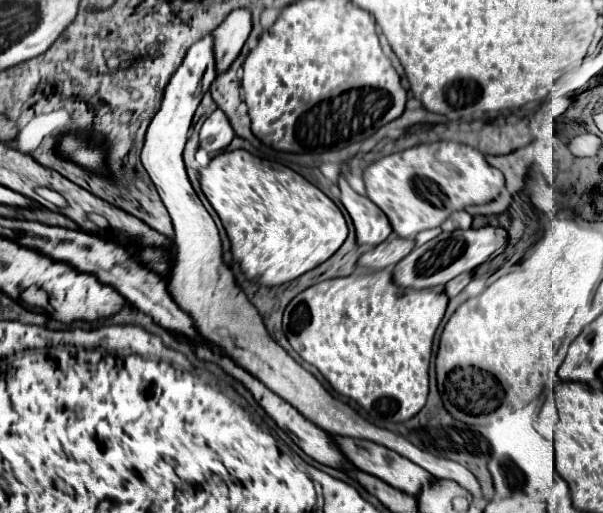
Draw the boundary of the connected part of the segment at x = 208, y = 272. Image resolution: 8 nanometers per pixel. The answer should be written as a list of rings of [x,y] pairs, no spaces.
[[[212,35],[200,39],[192,45],[192,49],[186,53],[182,65],[172,75],[164,101],[156,117],[152,119],[146,135],[146,143],[142,149],[142,163],[146,171],[150,173],[176,231],[176,265],[172,267],[172,273],[168,275],[168,293],[192,317],[196,323],[196,333],[200,333],[200,339],[214,349],[220,349],[230,359],[236,359],[242,369],[252,373],[256,379],[260,379],[270,391],[280,395],[284,401],[288,401],[294,409],[298,409],[308,421],[324,429],[332,435],[348,435],[358,439],[368,439],[378,445],[384,445],[402,457],[408,457],[412,463],[420,465],[422,469],[428,469],[438,479],[452,479],[460,483],[464,489],[468,489],[474,497],[480,495],[480,485],[476,477],[460,463],[436,457],[432,453],[426,453],[412,445],[402,435],[396,435],[388,429],[376,427],[362,419],[350,405],[342,403],[340,399],[334,399],[322,383],[304,367],[300,367],[266,331],[262,317],[258,315],[256,307],[248,301],[244,291],[236,285],[232,271],[222,261],[222,243],[218,235],[218,227],[212,219],[212,215],[206,211],[202,201],[198,199],[184,161],[182,151],[188,141],[188,129],[192,125],[192,117],[196,107],[200,105],[200,95],[208,91],[212,81],[216,79],[214,69],[214,53],[212,53]]]

